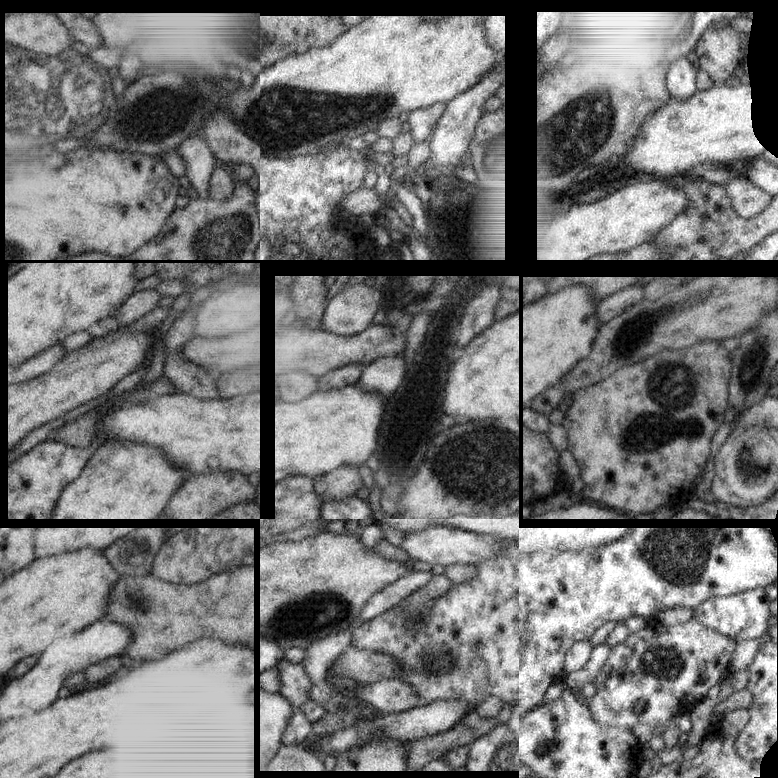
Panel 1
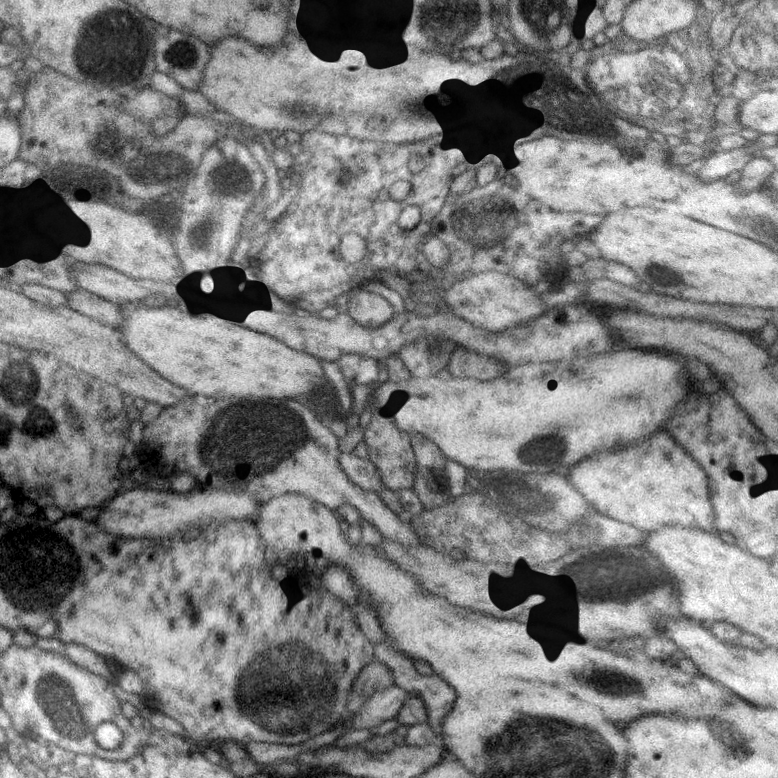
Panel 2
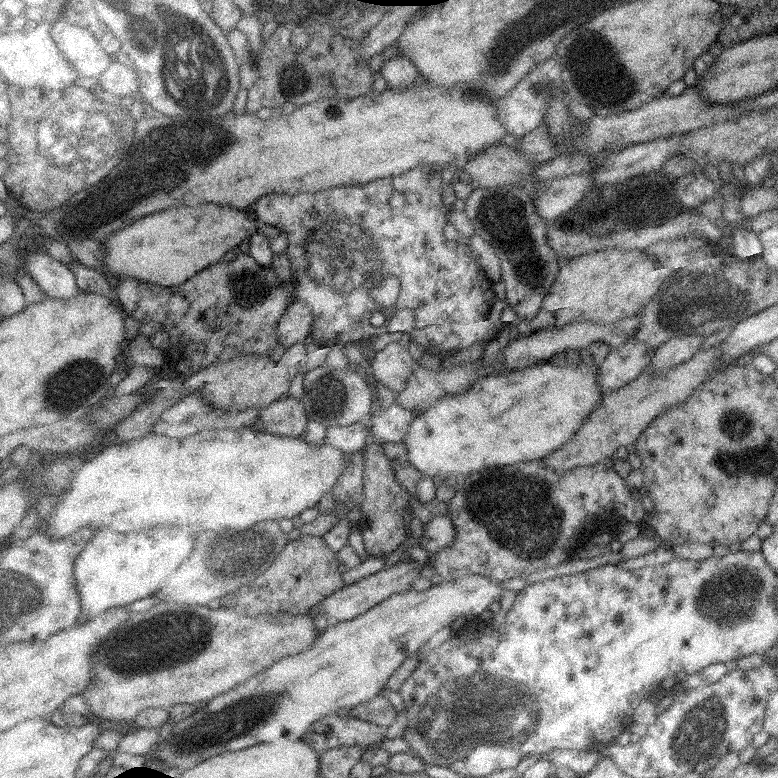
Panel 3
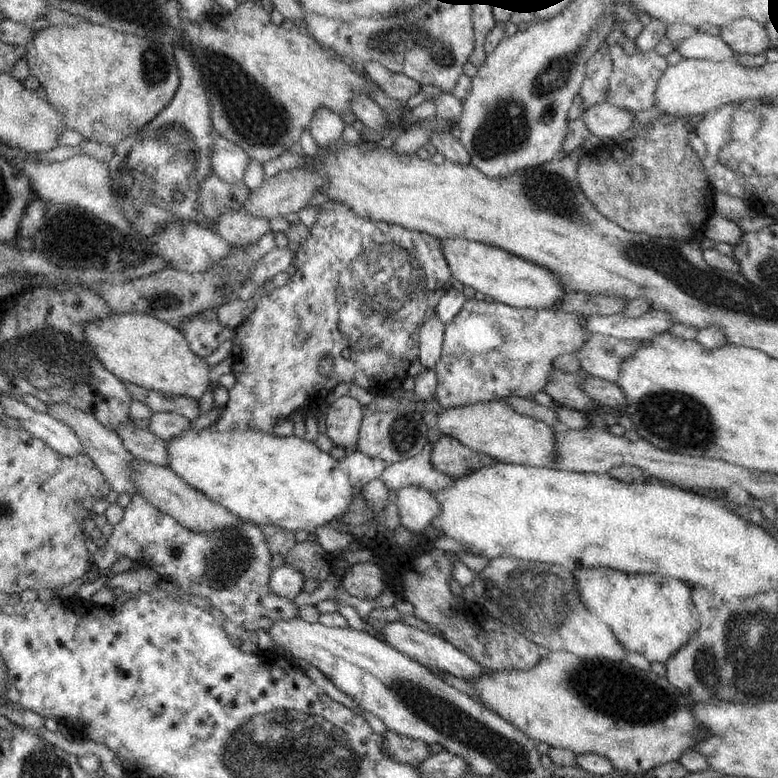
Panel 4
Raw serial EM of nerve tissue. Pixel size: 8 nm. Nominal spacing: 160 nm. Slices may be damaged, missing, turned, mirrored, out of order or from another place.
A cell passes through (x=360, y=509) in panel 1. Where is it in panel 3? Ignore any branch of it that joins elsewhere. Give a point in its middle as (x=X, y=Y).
(x=440, y=532)

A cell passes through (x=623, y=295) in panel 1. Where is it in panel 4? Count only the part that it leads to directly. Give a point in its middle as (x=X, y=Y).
(x=143, y=444)

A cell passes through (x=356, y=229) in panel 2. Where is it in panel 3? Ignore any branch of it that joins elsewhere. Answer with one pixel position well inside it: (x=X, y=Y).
(x=341, y=241)

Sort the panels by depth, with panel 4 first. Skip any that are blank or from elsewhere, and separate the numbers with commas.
4, 3, 2, 1

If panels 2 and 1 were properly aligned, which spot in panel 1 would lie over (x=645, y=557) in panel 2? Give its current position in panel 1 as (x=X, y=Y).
(x=88, y=584)

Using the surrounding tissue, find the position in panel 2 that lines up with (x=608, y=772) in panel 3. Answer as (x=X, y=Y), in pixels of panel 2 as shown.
(x=164, y=749)

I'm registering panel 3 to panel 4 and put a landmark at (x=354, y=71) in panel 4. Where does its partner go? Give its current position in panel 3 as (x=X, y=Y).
(x=362, y=34)

